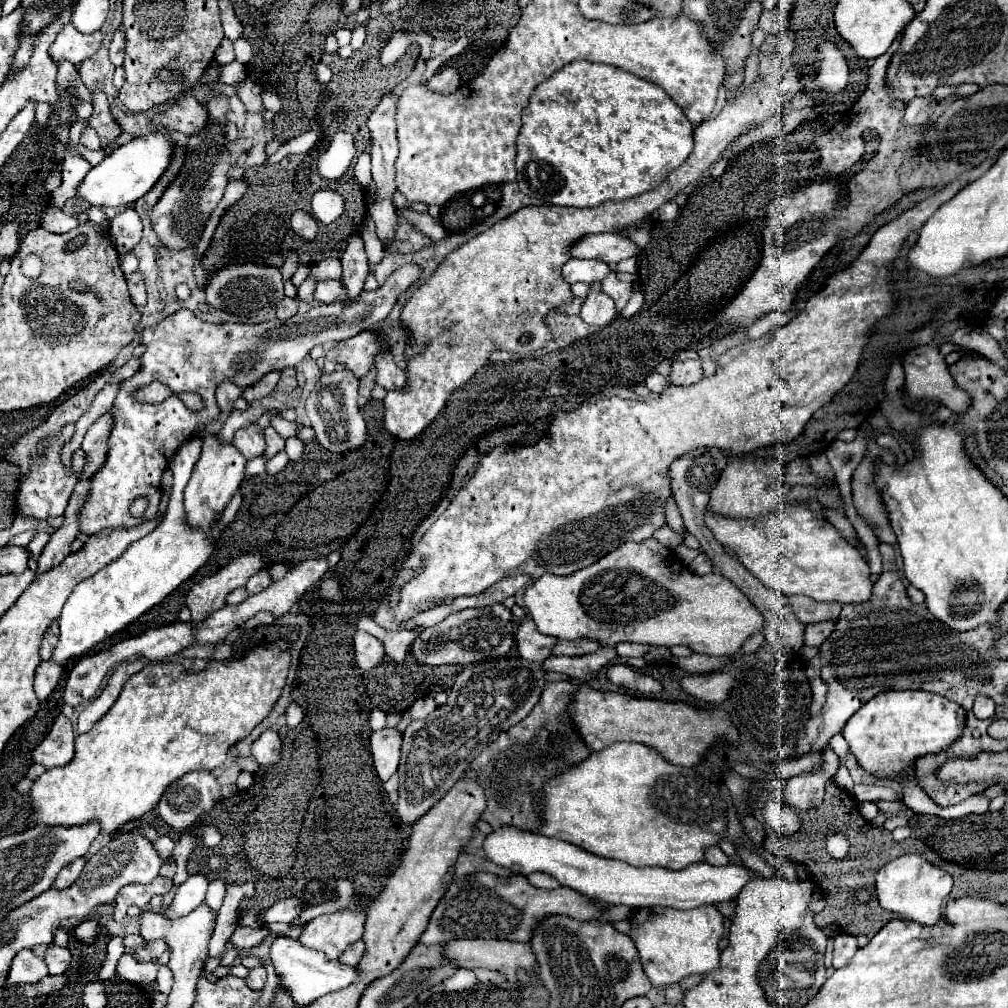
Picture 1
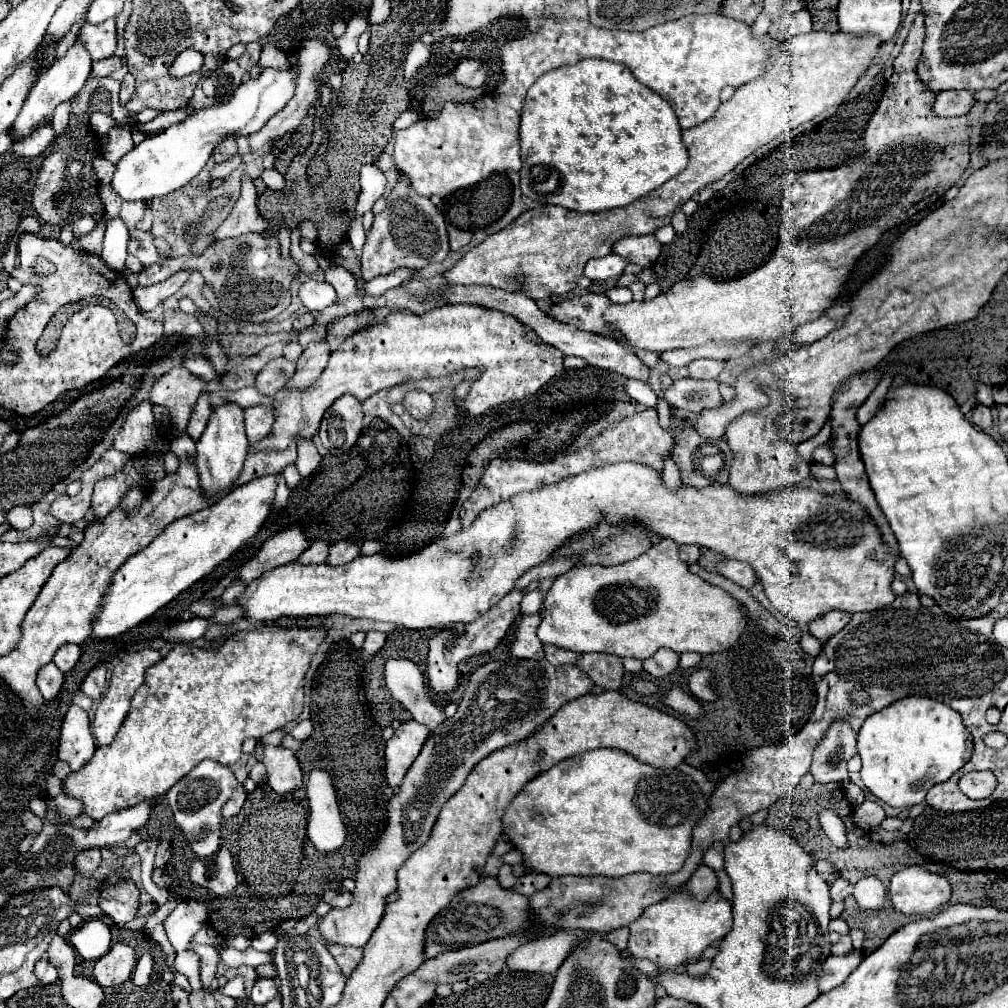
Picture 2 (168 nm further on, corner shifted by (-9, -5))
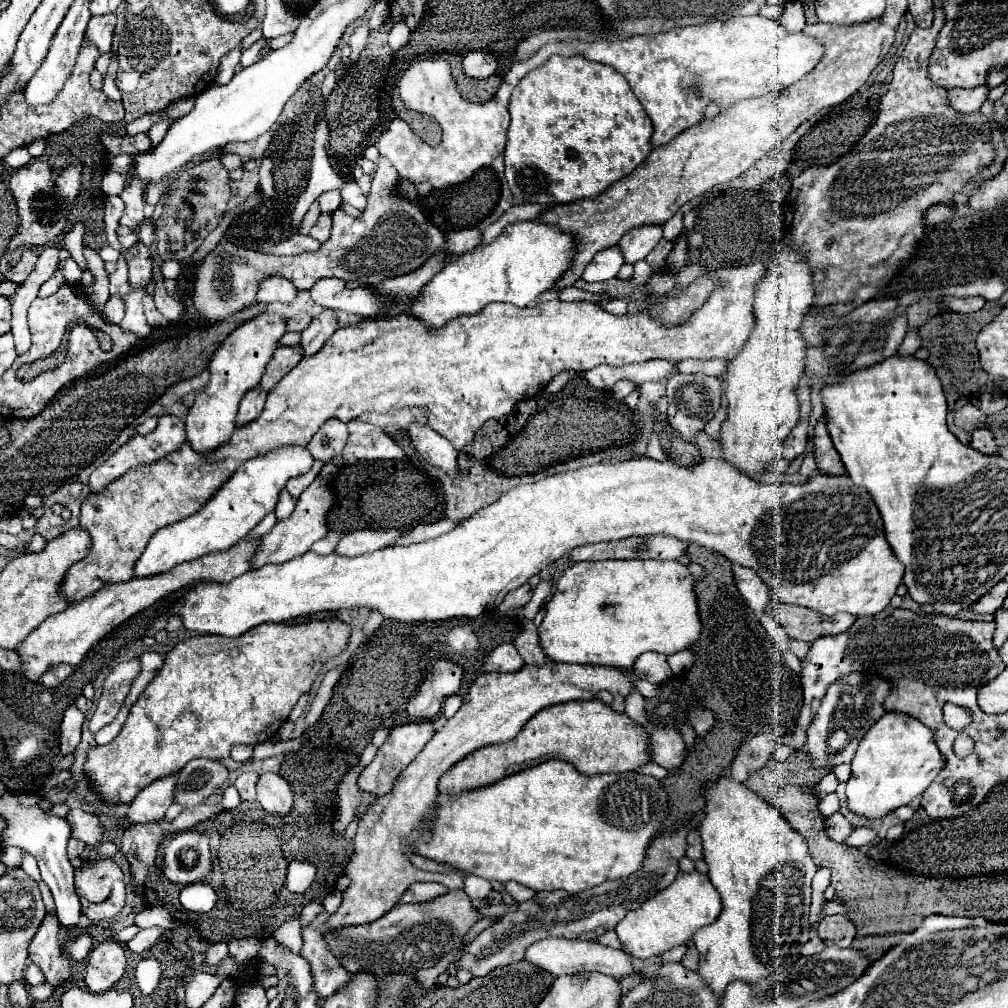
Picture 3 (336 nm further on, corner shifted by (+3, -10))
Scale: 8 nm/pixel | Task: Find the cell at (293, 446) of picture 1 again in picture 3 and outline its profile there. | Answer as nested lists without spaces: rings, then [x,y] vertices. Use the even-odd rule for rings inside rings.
[[[282,491],[282,495],[280,495],[280,499],[278,499],[278,505],[276,505],[276,517],[278,519],[286,519],[286,517],[290,517],[290,513],[294,511],[294,499],[288,495],[288,491]]]

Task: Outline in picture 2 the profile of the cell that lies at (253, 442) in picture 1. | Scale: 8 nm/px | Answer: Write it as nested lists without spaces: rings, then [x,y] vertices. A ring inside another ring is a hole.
[[[250,406],[244,410],[244,424],[248,442],[256,444],[262,438],[268,438],[274,424],[274,414],[266,406]]]

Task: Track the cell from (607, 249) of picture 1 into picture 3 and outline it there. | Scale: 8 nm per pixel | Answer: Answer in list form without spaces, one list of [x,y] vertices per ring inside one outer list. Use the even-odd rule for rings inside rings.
[[[636,227],[620,239],[620,249],[626,263],[636,263],[644,259],[662,239],[662,227]]]

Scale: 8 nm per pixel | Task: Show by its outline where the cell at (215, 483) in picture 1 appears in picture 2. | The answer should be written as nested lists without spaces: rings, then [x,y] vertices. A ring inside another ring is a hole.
[[[228,402],[224,406],[214,408],[202,438],[196,442],[196,456],[198,456],[196,466],[198,466],[202,496],[206,500],[220,500],[226,494],[226,490],[230,490],[238,480],[244,468],[244,460],[248,456],[248,440],[244,432],[244,410],[238,404]]]

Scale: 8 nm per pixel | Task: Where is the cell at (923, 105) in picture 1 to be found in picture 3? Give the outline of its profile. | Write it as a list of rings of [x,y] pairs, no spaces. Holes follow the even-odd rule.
[[[988,85],[986,87],[970,87],[970,89],[950,89],[948,99],[956,111],[972,113],[984,105],[984,101],[988,99],[988,91],[990,91]]]

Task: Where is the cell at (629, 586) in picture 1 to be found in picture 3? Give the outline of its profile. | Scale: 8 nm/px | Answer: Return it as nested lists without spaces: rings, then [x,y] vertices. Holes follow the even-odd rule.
[[[580,561],[568,567],[538,627],[544,655],[556,663],[632,667],[646,651],[672,655],[700,637],[694,577],[678,561]]]

